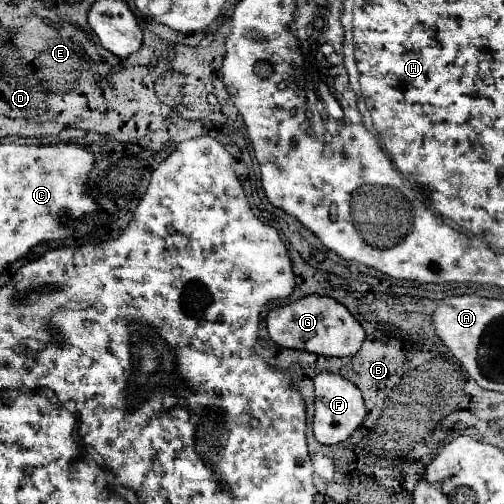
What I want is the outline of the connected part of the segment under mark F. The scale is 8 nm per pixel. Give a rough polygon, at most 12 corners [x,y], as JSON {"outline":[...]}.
{"outline":[[342,375],[314,377],[314,437],[346,441],[366,419],[360,389]]}

